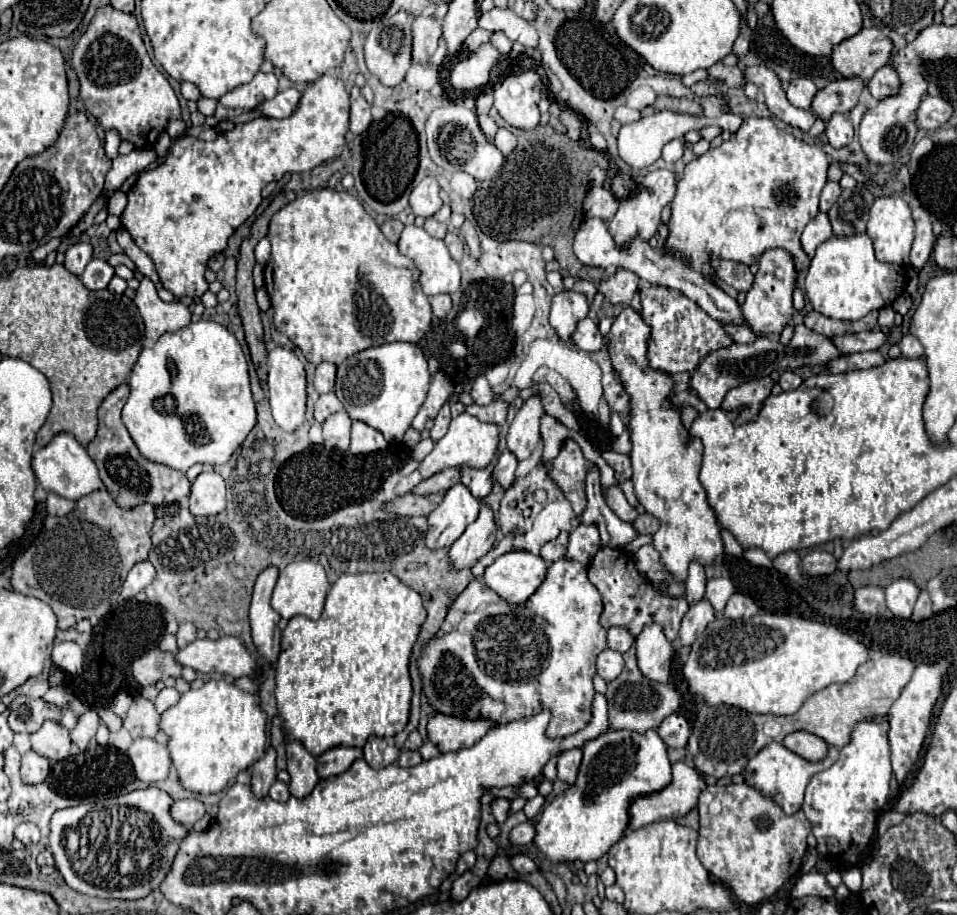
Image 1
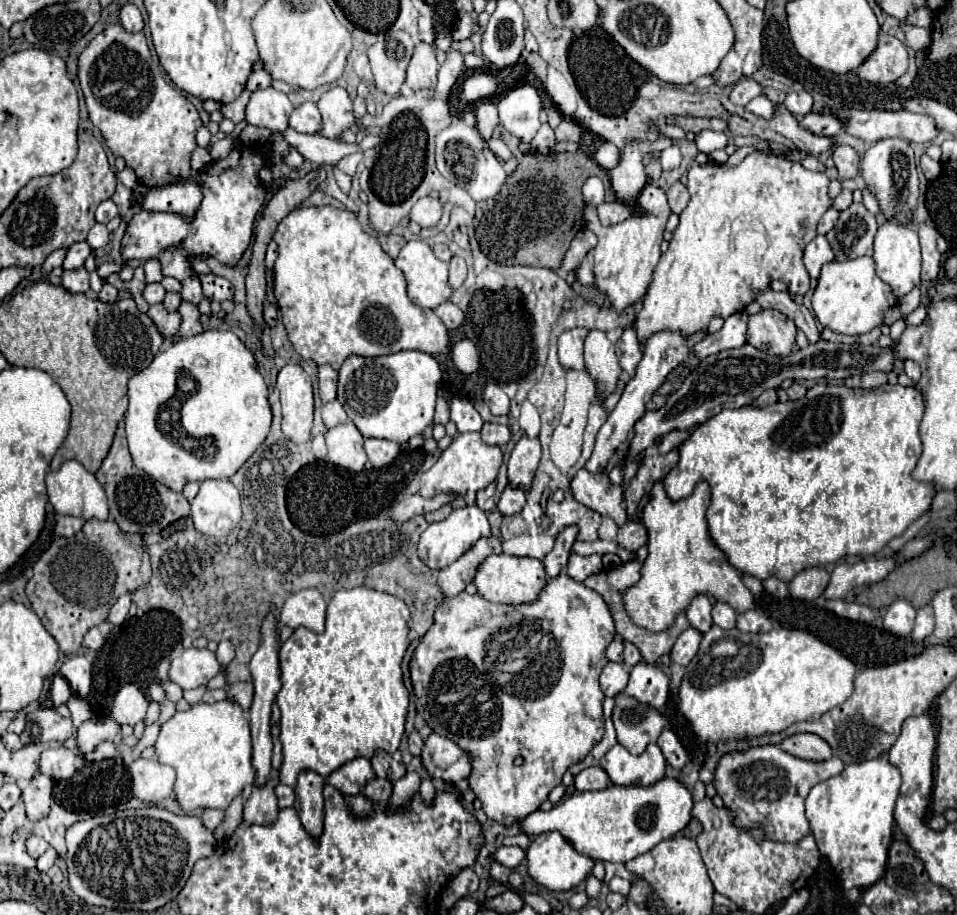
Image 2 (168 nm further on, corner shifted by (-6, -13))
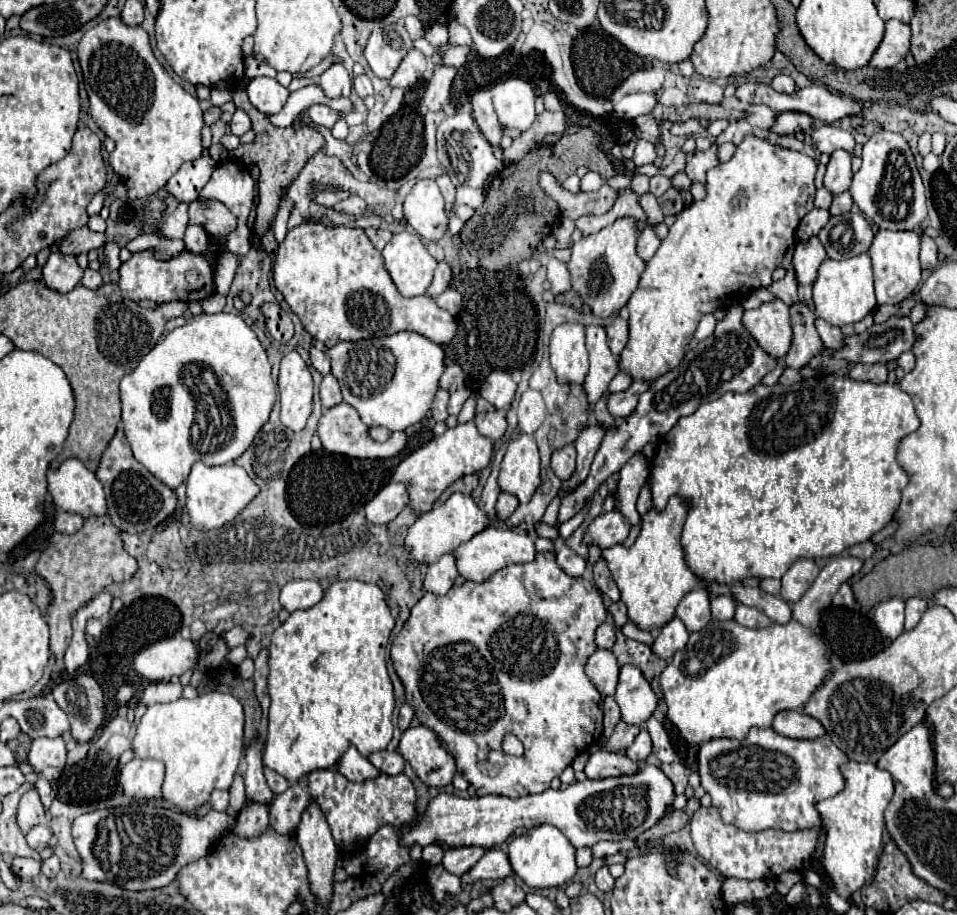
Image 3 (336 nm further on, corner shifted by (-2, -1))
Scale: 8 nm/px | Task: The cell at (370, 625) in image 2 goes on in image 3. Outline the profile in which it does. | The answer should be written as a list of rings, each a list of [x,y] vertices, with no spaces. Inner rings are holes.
[[[348,579],[332,583],[320,603],[308,611],[294,611],[288,621],[274,631],[268,649],[268,693],[272,705],[264,747],[266,767],[294,783],[316,769],[334,767],[350,745],[356,745],[364,757],[386,749],[392,739],[392,713],[396,705],[394,687],[386,669],[386,645],[394,625],[396,619],[392,617],[380,587]]]

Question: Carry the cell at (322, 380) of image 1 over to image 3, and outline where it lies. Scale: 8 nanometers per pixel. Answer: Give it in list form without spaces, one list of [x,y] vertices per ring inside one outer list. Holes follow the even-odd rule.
[[[312,347],[312,349],[310,349],[310,361],[312,361],[314,369],[316,369],[322,377],[326,377],[326,375],[330,373],[330,357],[328,357],[328,353],[326,353],[324,349]]]

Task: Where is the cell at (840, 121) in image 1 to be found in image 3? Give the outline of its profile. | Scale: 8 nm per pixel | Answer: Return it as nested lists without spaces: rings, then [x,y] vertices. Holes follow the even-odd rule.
[[[836,149],[836,153],[830,155],[830,163],[824,175],[824,185],[832,191],[832,195],[838,195],[850,187],[852,181],[852,155],[844,149]]]

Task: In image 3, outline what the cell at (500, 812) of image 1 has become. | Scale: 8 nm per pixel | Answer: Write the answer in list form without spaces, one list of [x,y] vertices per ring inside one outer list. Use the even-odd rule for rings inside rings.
[[[538,553],[536,559],[532,563],[524,563],[524,565],[508,565],[502,571],[494,573],[488,581],[484,583],[472,583],[472,581],[464,581],[462,585],[454,585],[446,595],[434,595],[434,593],[426,593],[414,607],[412,613],[408,617],[408,621],[404,623],[402,631],[396,635],[394,643],[392,643],[392,663],[394,669],[398,673],[398,677],[402,679],[404,687],[406,687],[406,701],[412,705],[412,709],[416,711],[418,721],[424,727],[430,727],[438,733],[440,741],[444,741],[442,745],[446,747],[448,753],[454,755],[456,759],[456,767],[458,773],[464,775],[464,779],[476,787],[478,795],[504,795],[510,799],[516,797],[524,797],[524,795],[536,795],[542,793],[550,787],[550,781],[554,777],[560,777],[560,773],[564,771],[564,767],[568,767],[572,763],[572,759],[576,755],[580,755],[582,751],[586,751],[590,745],[598,743],[598,739],[602,737],[602,709],[604,709],[604,695],[592,685],[592,681],[588,679],[588,675],[584,673],[586,661],[588,657],[596,651],[596,629],[606,621],[608,609],[602,601],[600,591],[596,589],[596,585],[584,577],[570,577],[566,575],[560,565],[556,563],[554,553]],[[506,733],[516,735],[522,743],[524,743],[524,755],[522,757],[510,757],[502,753],[502,739]],[[480,753],[502,753],[502,767],[498,771],[492,773],[492,765],[486,765],[488,771],[484,771],[486,767],[478,765],[478,755]]]

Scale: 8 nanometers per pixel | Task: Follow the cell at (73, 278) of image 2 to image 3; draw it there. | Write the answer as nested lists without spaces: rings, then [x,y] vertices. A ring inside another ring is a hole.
[[[52,253],[42,271],[44,283],[50,289],[60,293],[72,291],[82,281],[82,277],[84,277],[84,271],[80,269],[76,257],[64,255],[64,253]]]

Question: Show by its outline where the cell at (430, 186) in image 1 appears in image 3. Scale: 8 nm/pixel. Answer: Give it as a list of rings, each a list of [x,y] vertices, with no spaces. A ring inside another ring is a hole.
[[[420,179],[412,187],[404,201],[404,219],[424,239],[438,241],[446,235],[448,219],[436,181]]]

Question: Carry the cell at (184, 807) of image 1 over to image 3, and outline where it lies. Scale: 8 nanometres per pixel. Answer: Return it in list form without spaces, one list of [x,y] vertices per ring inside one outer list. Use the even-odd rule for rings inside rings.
[[[214,791],[210,795],[210,801],[208,803],[216,811],[226,811],[226,807],[228,807],[228,791]]]

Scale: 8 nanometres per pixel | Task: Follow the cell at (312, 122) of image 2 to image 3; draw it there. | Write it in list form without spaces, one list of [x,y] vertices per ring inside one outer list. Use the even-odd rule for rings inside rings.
[[[312,105],[312,107],[306,109],[306,115],[308,115],[310,123],[322,125],[322,127],[328,127],[328,129],[340,119],[340,113],[332,111],[328,105]]]

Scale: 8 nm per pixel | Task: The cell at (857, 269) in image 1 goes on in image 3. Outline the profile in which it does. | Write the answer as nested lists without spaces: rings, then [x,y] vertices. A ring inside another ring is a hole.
[[[860,253],[856,257],[834,261],[824,259],[818,269],[818,279],[814,281],[814,307],[816,315],[828,321],[830,325],[842,327],[848,323],[858,323],[866,315],[870,315],[876,309],[876,297],[874,297],[874,277],[872,277],[872,261],[868,253]]]

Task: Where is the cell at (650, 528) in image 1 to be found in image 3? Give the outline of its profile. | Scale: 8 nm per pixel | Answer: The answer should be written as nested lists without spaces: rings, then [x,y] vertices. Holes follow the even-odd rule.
[[[610,511],[610,513],[602,513],[596,519],[592,519],[584,541],[588,545],[598,545],[600,549],[604,547],[612,547],[616,543],[622,543],[630,533],[630,521],[618,511]]]

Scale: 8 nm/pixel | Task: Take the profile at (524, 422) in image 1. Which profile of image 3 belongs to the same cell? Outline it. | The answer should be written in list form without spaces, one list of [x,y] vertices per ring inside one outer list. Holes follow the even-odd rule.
[[[520,433],[510,441],[502,459],[498,485],[502,491],[518,497],[520,503],[530,501],[534,489],[540,485],[540,457],[532,435]]]

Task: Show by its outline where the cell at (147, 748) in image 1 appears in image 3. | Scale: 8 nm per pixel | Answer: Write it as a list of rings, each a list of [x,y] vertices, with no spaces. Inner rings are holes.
[[[134,757],[120,769],[124,795],[132,799],[158,799],[162,795],[164,763],[156,759]]]

